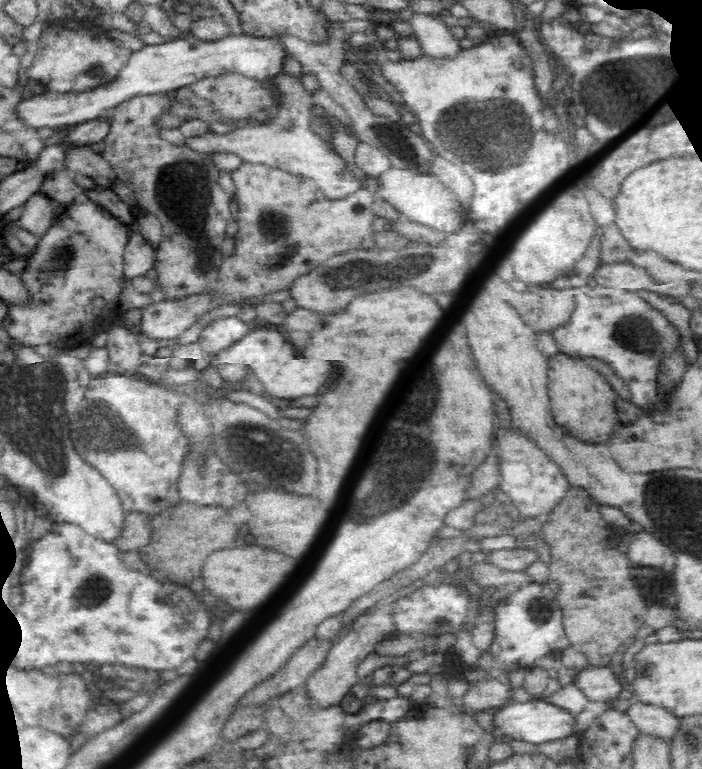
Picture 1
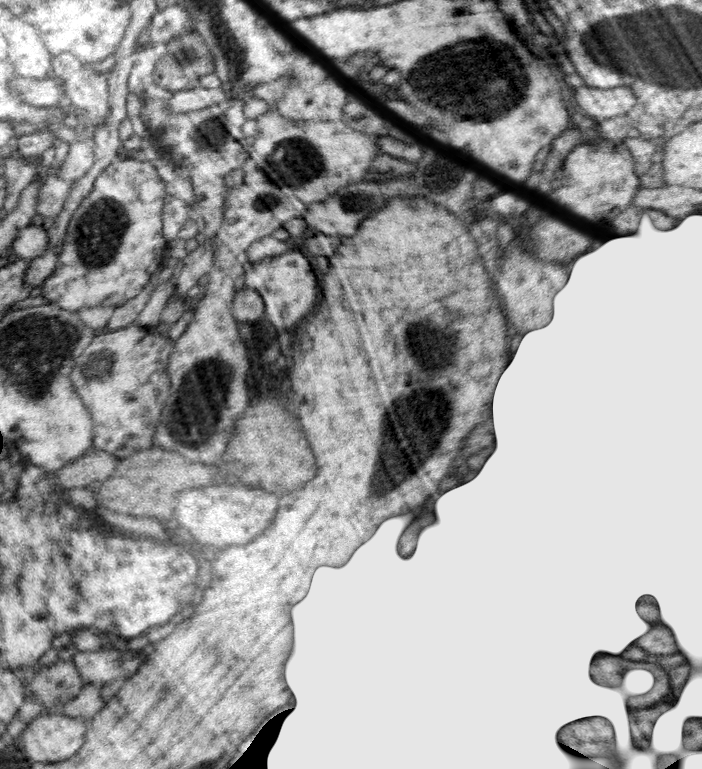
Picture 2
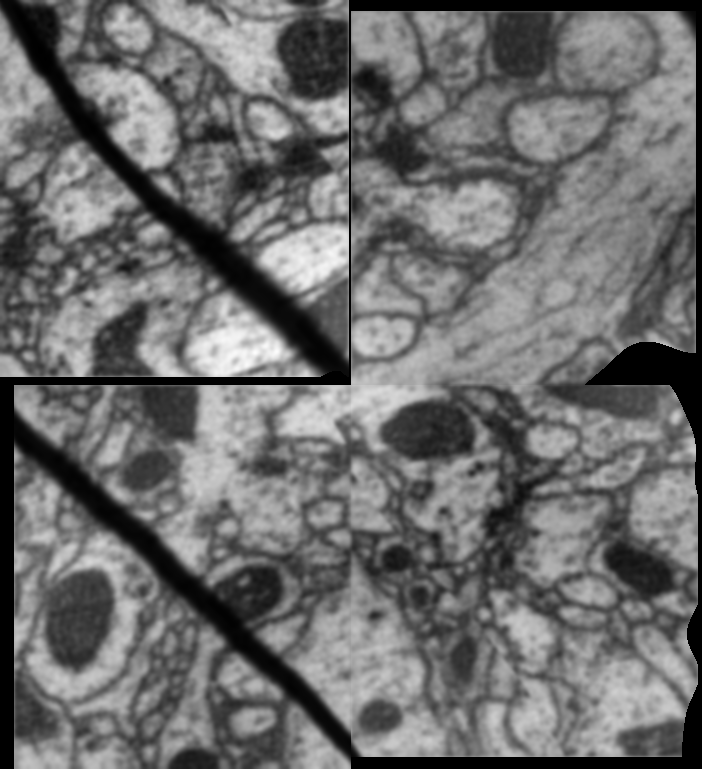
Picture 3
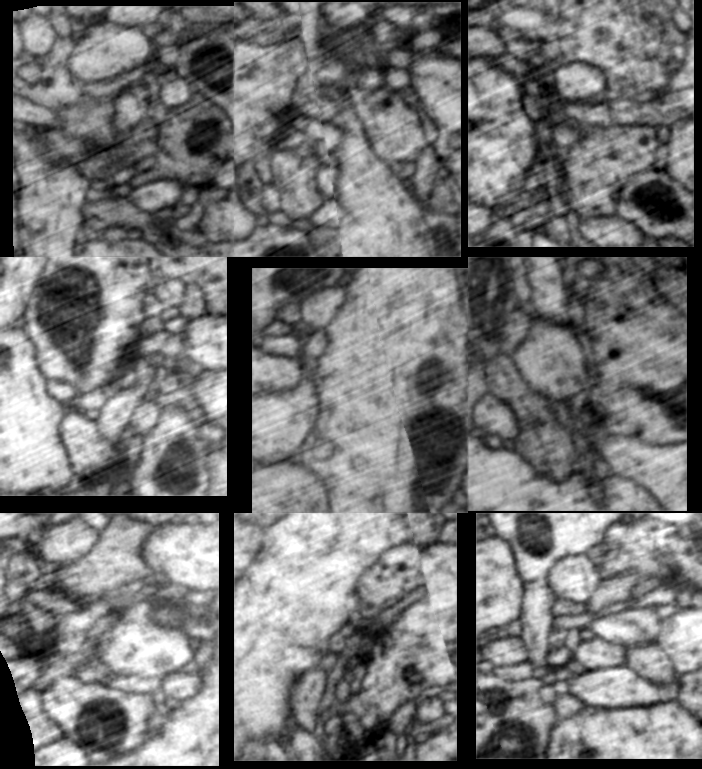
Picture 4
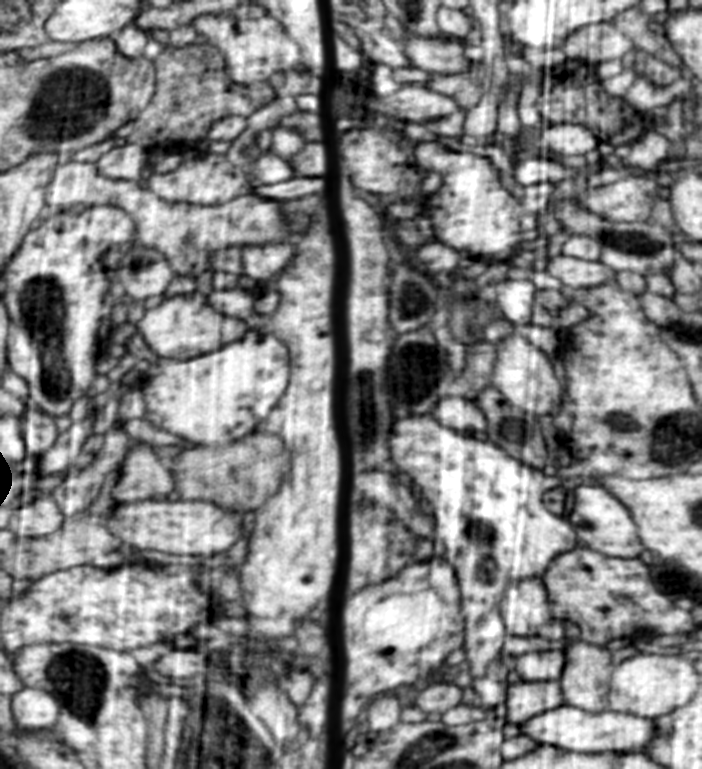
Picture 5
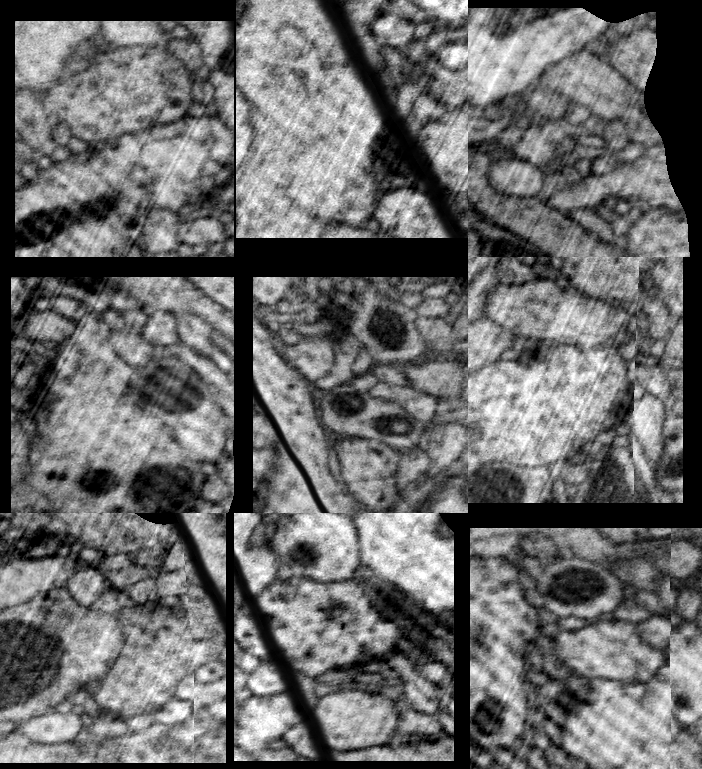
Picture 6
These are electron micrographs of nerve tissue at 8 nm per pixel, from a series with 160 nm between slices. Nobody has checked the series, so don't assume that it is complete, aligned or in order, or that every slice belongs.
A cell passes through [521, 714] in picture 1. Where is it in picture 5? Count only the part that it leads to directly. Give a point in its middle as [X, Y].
[598, 732]

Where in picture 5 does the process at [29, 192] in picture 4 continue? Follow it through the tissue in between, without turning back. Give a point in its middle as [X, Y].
[7, 206]

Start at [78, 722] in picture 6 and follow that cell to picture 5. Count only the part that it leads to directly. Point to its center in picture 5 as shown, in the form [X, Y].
[125, 162]

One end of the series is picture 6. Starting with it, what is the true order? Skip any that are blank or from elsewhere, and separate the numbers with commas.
6, 5, 4, 3, 2, 1

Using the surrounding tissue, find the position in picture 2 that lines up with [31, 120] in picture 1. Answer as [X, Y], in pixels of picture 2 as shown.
[59, 92]

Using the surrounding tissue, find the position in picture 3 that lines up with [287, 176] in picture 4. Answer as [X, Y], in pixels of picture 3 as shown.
[252, 515]

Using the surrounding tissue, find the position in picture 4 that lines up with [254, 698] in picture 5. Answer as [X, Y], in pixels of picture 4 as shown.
[267, 705]

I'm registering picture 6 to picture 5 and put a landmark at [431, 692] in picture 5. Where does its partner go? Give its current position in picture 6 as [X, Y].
[206, 223]

